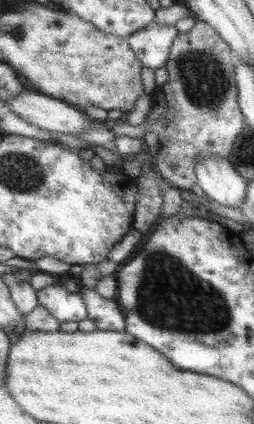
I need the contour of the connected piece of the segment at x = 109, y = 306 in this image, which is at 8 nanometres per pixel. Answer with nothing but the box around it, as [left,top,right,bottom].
[83,287,125,331]

